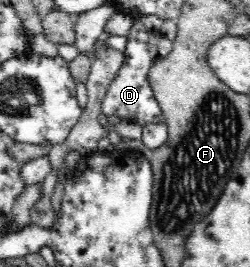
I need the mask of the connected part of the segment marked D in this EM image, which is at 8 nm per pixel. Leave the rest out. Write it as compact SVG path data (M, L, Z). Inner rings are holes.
M140 19L134 21L134 25L129 29L126 37L128 38L128 44L125 47L121 68L108 86L106 95L102 100L101 111L106 116L118 115L121 118L126 117L142 127L152 123L160 124L165 121L165 117L155 98L147 75L154 64L166 57L167 53L170 53L173 42L160 33L146 30L146 25Z

